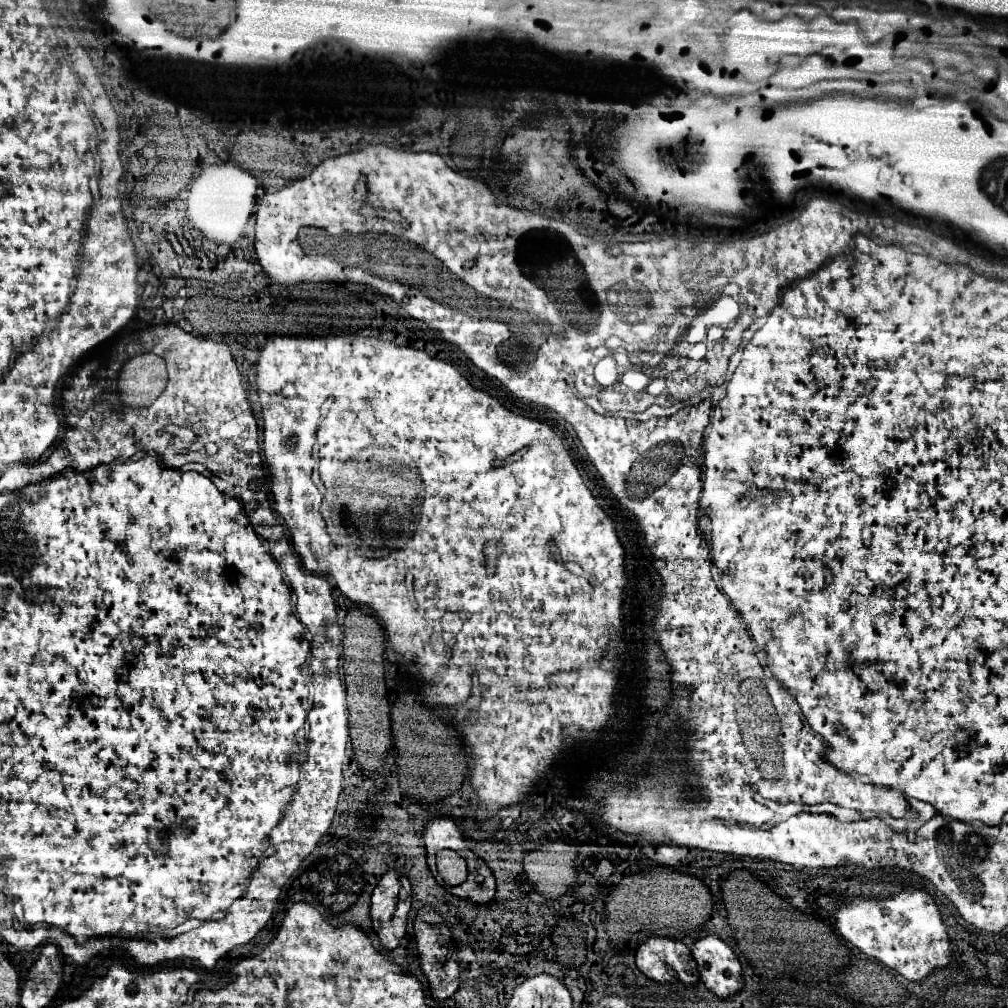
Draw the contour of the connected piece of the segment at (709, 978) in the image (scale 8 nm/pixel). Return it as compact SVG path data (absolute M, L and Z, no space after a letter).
M715 934L695 940L693 958L701 980L717 996L727 998L741 988L741 964L733 950Z

